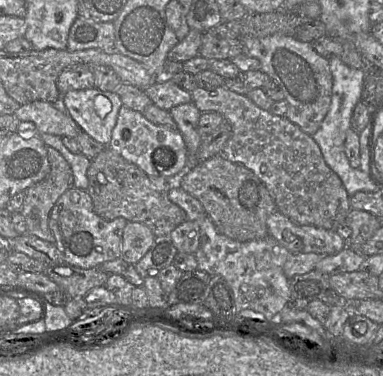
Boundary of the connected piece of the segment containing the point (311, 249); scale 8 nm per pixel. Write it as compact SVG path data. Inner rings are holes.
M276 210L267 219L268 235L291 254L318 253L334 255L348 246L335 230L312 225L297 225Z

